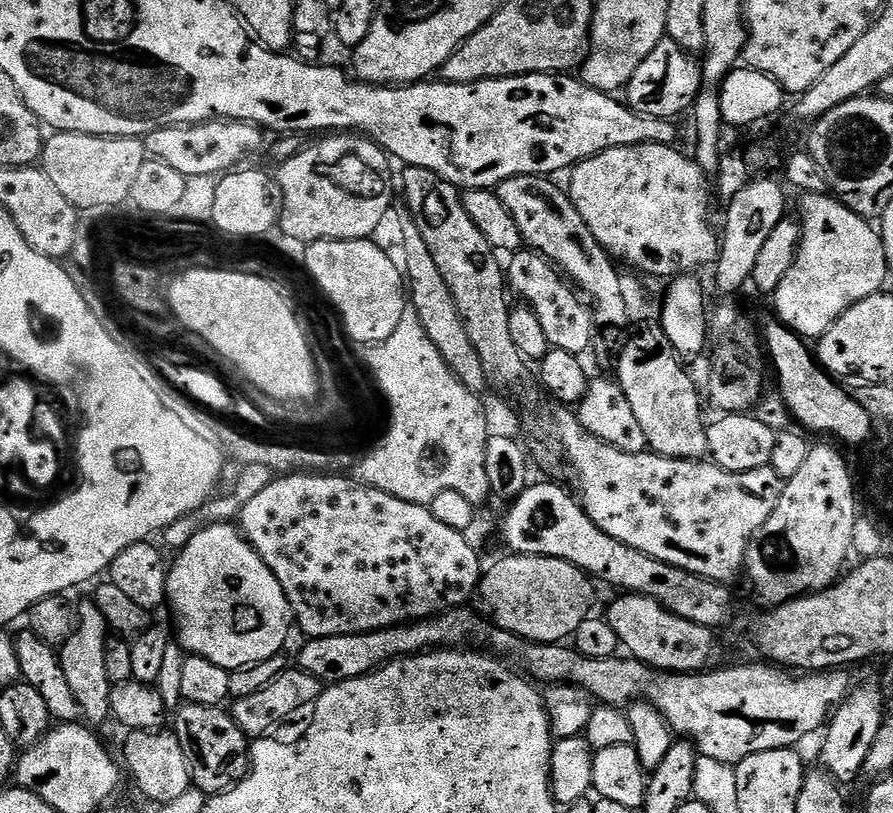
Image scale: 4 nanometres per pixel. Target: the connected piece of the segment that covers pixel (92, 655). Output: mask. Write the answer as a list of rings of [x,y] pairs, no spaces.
[[[88,602],[78,608],[76,631],[58,652],[62,662],[62,674],[66,674],[66,683],[70,685],[74,698],[78,698],[81,717],[92,726],[97,726],[96,724],[102,723],[104,719],[107,721],[112,714],[110,694],[113,684],[110,678],[106,678],[106,646],[109,639],[110,629],[98,606],[95,602]]]

